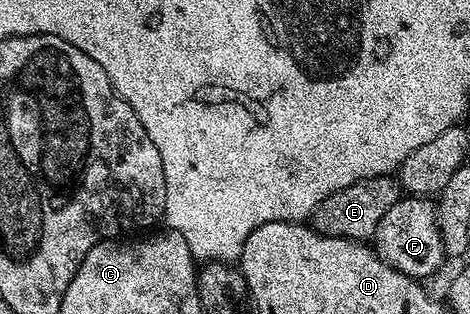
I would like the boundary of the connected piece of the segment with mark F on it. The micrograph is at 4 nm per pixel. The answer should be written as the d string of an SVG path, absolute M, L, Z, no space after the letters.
M421 195L399 199L396 205L388 209L388 213L384 213L384 217L380 217L372 246L389 267L402 271L405 275L423 277L422 275L440 270L442 262L447 262L448 256L440 237L435 200Z

